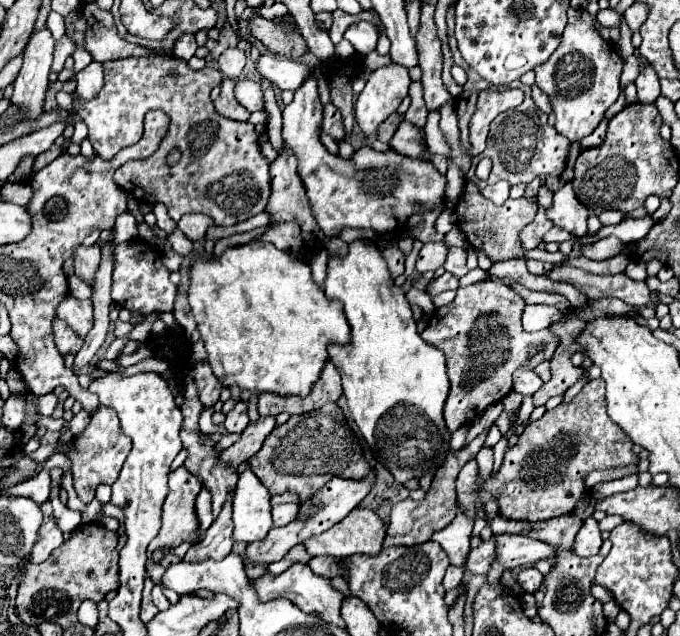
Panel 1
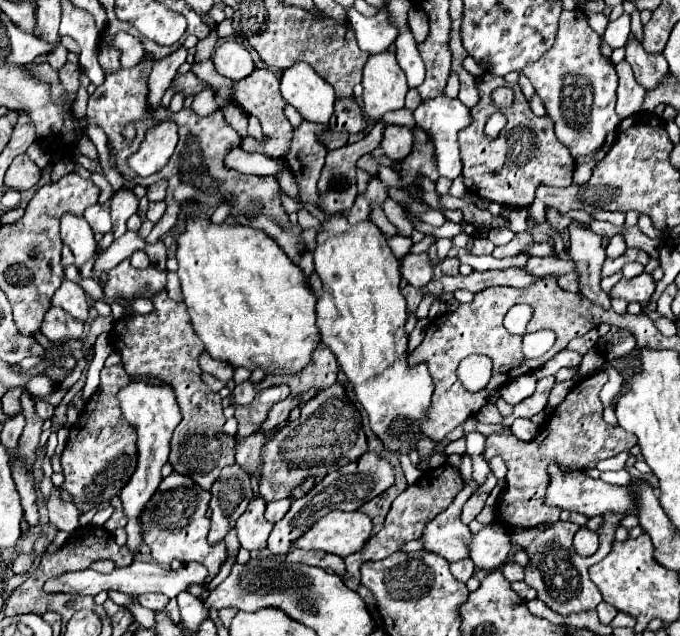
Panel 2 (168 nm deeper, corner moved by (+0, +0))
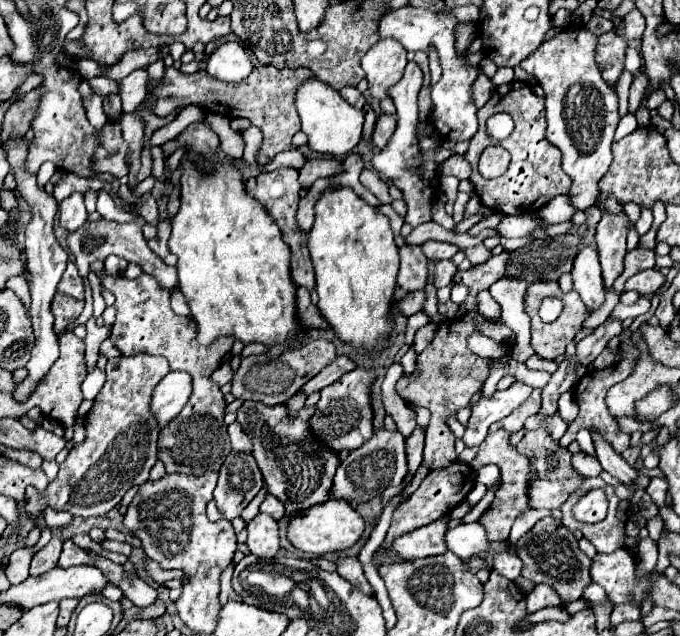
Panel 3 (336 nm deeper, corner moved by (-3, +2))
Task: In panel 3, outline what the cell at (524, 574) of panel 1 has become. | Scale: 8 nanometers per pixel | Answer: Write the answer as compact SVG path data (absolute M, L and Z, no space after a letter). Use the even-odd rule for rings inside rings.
M501 550L493 556L493 566L491 568L495 572L499 572L501 576L505 576L507 580L517 580L521 576L521 560L507 550Z

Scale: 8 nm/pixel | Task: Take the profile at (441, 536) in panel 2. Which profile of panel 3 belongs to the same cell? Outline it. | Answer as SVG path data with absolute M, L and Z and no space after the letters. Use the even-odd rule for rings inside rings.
M449 516L429 526L421 526L409 534L403 534L389 548L379 548L375 552L375 558L385 558L387 554L393 554L395 562L409 562L417 558L445 554L447 552L447 546L445 546L447 522L449 522Z

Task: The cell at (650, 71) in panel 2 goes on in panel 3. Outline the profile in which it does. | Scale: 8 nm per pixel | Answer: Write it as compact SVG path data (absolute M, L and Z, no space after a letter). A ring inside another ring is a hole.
M637 8L631 10L631 12L623 18L623 22L625 22L625 32L623 32L623 34L625 34L629 40L641 38L641 34L643 34L643 30L645 30L645 18L641 16L641 12L637 12Z

